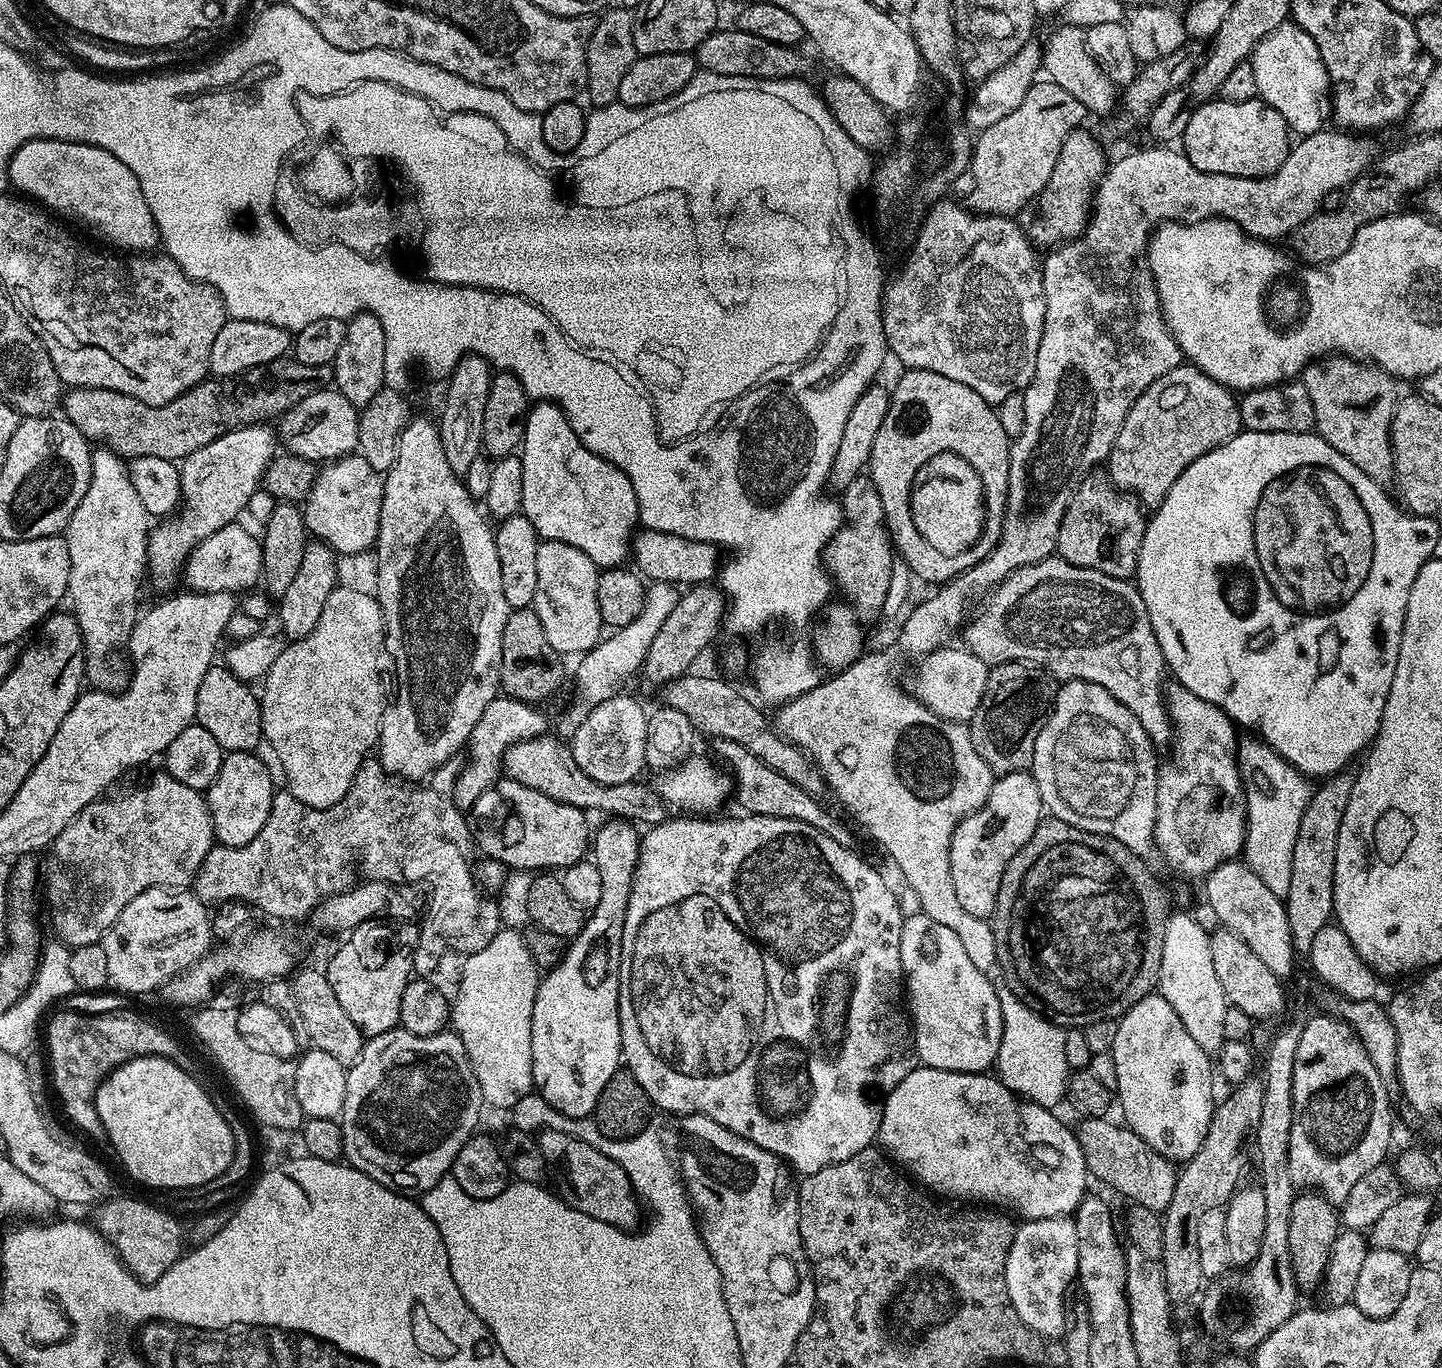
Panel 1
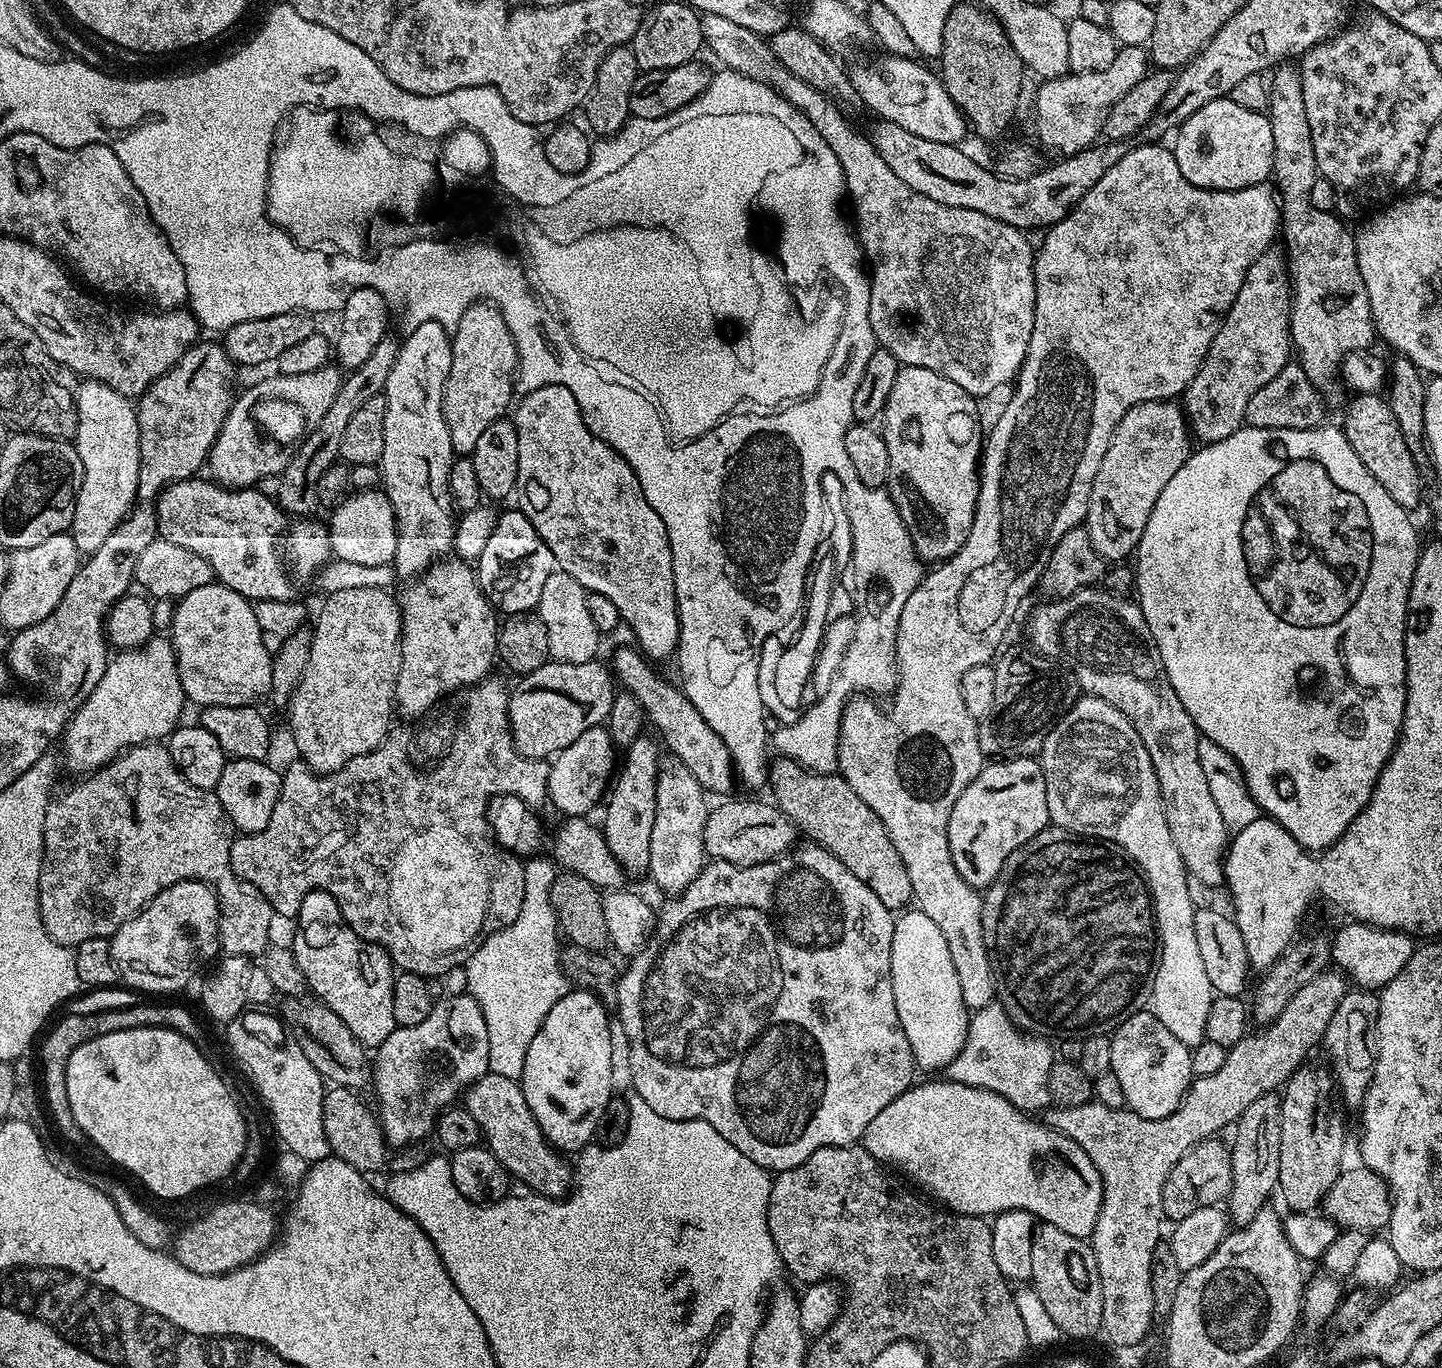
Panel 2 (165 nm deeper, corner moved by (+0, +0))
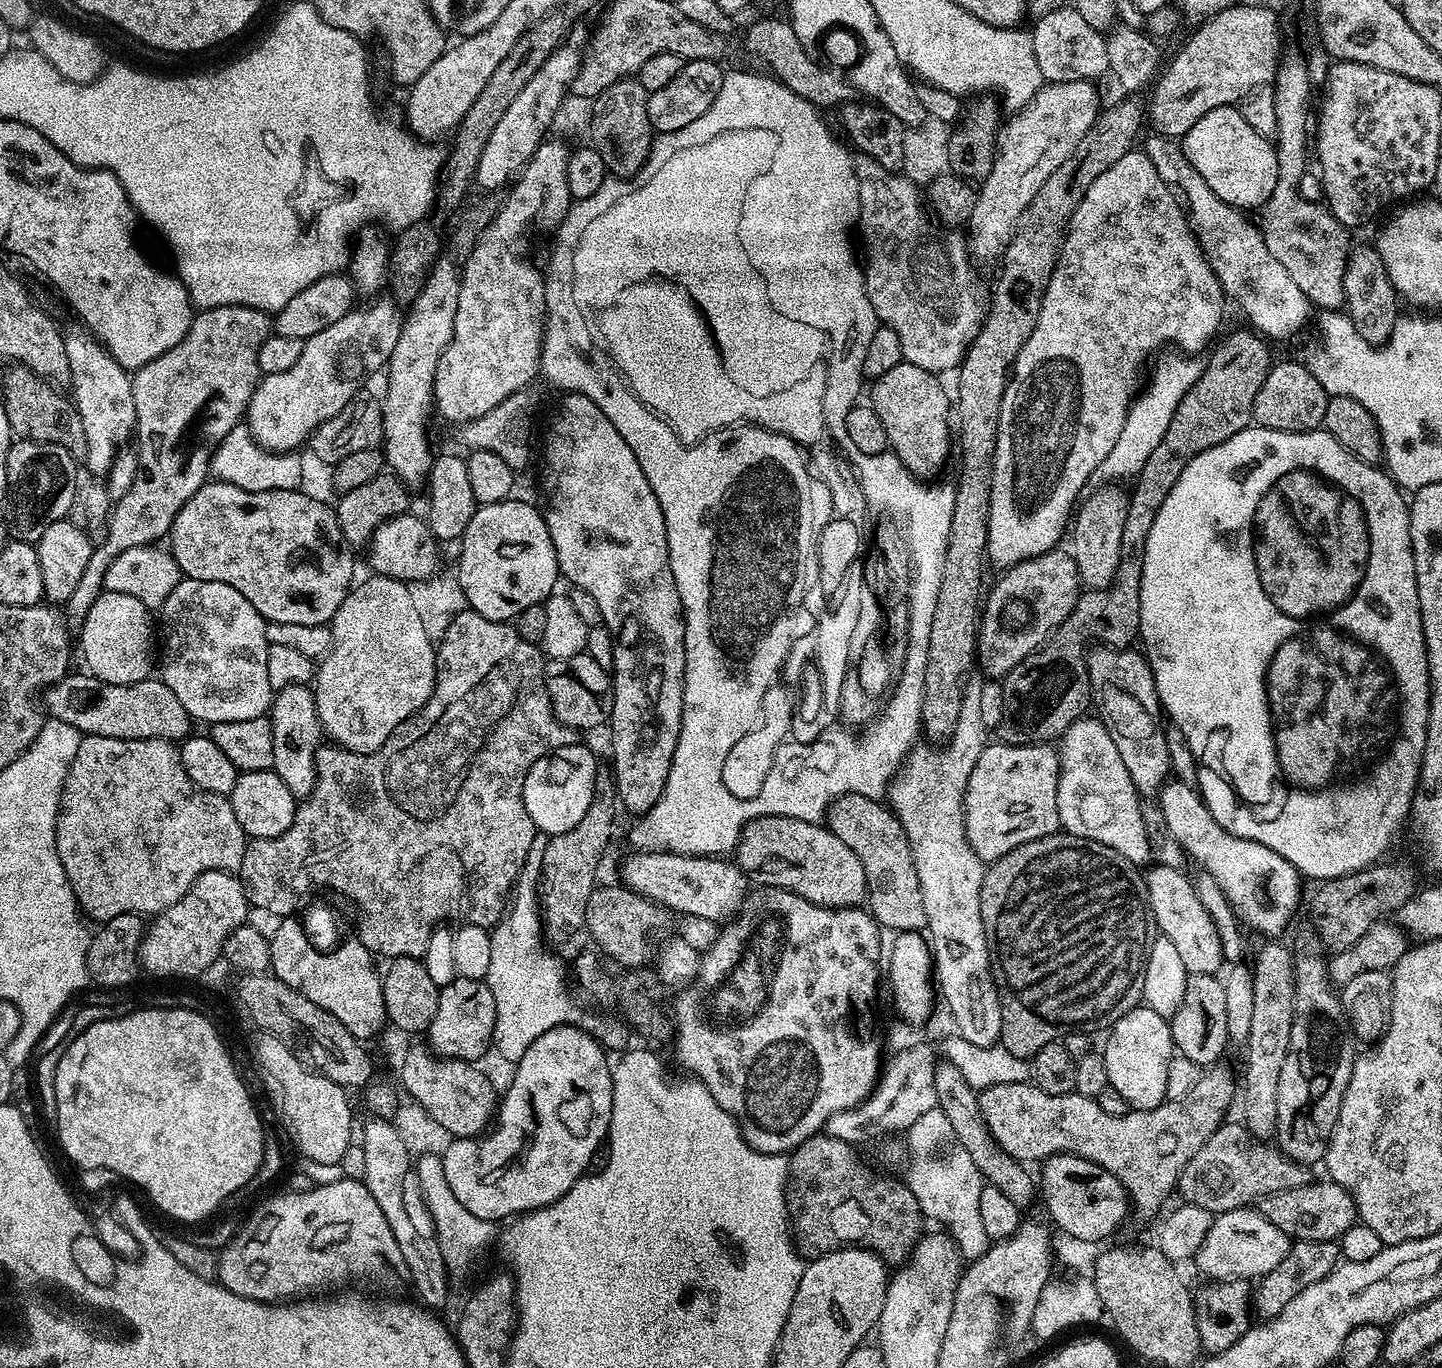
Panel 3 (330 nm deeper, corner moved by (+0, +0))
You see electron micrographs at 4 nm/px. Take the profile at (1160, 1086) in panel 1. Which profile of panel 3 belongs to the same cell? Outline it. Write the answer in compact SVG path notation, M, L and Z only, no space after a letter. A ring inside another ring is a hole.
M1137 1006L1118 1018L1107 1036L1108 1041L1102 1047L1102 1055L1106 1062L1108 1086L1118 1090L1132 1110L1154 1110L1154 1106L1164 1103L1166 1073L1170 1070L1174 1055L1169 1017L1158 1014L1147 1006Z

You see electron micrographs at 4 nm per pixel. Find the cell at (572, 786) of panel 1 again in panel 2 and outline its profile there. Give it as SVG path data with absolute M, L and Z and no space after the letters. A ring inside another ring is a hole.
M728 800L709 811L704 827L704 842L710 846L713 861L725 860L738 866L758 866L791 853L798 840L796 827L775 803L765 800Z

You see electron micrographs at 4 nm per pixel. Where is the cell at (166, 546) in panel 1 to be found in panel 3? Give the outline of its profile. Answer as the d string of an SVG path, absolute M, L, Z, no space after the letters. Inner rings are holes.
M373 299L369 308L353 307L352 311L338 318L334 326L326 326L326 330L314 334L314 338L305 340L302 358L298 358L298 362L294 362L290 370L261 379L250 398L246 413L247 431L257 444L261 444L268 452L296 452L299 444L303 440L305 443L319 424L334 418L334 414L338 414L342 406L349 404L358 395L361 391L360 383L371 372L376 372L379 368L381 371L387 365L390 354L394 354L394 346L398 343L402 312L395 300L382 299Z

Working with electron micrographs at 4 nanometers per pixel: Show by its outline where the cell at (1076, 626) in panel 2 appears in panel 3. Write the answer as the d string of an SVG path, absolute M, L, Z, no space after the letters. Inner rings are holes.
M1096 646L1087 653L1088 681L1092 687L1091 703L1097 708L1099 719L1103 720L1110 738L1114 738L1114 746L1118 746L1118 754L1122 758L1122 766L1130 773L1130 782L1134 782L1141 797L1152 798L1159 793L1172 772L1170 750L1166 746L1165 725L1162 720L1160 696L1156 693L1156 683L1152 677L1152 668L1147 659L1139 651L1121 650L1111 646Z

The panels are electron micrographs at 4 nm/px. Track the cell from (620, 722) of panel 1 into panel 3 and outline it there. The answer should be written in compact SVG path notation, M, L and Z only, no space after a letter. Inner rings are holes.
M577 742L565 748L559 748L556 752L550 752L538 762L534 762L534 766L530 766L526 774L522 798L526 806L526 814L530 814L537 833L549 838L558 834L566 834L566 830L574 830L574 826L578 826L580 819L586 815L586 810L590 806L590 798L594 798L598 761L596 761L595 754L590 749L583 748L582 744Z

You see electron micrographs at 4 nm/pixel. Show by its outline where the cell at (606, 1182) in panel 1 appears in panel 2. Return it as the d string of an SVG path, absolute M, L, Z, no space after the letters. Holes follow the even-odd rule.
M488 1071L481 1080L475 1080L469 1086L462 1104L474 1122L478 1122L480 1135L488 1151L513 1181L521 1180L528 1187L525 1189L538 1196L549 1196L552 1200L569 1195L574 1184L573 1165L567 1164L564 1161L567 1159L544 1137L542 1126L538 1126L517 1081Z

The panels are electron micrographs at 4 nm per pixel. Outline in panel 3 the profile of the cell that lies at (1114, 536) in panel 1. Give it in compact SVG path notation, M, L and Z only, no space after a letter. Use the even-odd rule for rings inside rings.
M1053 550L1003 569L992 589L989 592L987 589L976 633L975 659L985 677L1007 676L1010 669L1039 648L1067 618L1070 610L1074 610L1082 585L1074 558L1067 551L1060 551Z

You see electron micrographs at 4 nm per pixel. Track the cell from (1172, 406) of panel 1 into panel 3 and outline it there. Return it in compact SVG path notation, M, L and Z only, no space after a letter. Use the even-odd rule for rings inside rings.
M1100 487L1104 488L1098 489L1088 498L1086 496L1075 509L1074 519L1066 532L1066 544L1068 540L1067 547L1074 558L1078 578L1081 585L1088 590L1110 586L1118 570L1122 550L1122 526L1126 526L1126 510L1128 509L1128 492L1120 489L1123 487Z

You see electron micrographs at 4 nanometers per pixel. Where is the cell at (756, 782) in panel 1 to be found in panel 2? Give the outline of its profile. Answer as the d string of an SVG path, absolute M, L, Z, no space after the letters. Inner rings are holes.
M635 647L632 648L620 648L612 656L613 665L611 664L611 667L614 669L615 683L627 695L638 698L638 702L644 708L647 723L651 727L653 724L660 731L659 739L662 741L663 747L667 751L669 748L672 751L669 753L675 759L680 760L686 766L686 770L690 770L690 774L694 774L694 778L698 778L705 793L730 791L732 776L734 778L732 753L726 750L720 735L714 730L710 730L706 718L702 718L702 714L698 714L694 702L690 702L690 698L679 683L667 684L652 669L655 667L649 663L644 653Z

